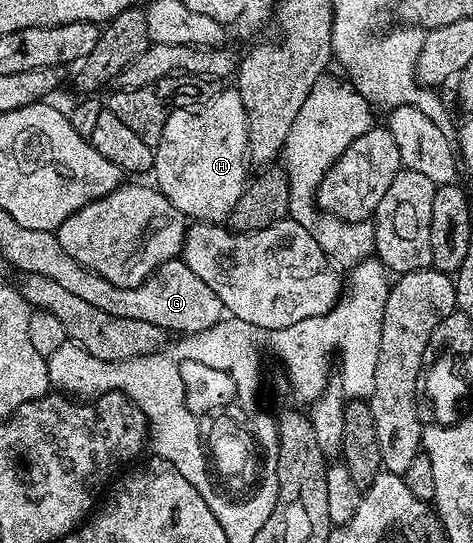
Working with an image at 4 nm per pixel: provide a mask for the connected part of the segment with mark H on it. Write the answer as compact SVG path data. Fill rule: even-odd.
M237 89L222 90L203 102L194 102L191 106L179 105L171 109L164 124L164 132L158 145L154 147L153 181L162 195L187 219L196 222L225 223L236 200L246 190L248 181L248 116L244 112L244 100L240 100Z

